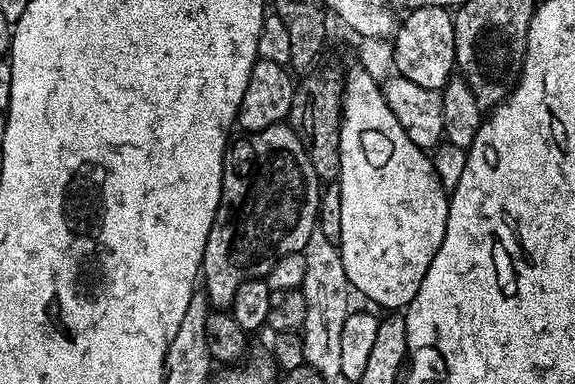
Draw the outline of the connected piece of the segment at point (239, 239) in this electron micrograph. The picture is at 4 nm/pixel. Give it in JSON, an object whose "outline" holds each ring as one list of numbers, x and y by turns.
{"outline":[[280,124,264,130,244,133,243,138,232,137,227,153,223,155,223,183,221,200,205,240,201,267,201,286,207,301,215,310,227,310,233,304,237,288,254,278,266,279,267,274,289,252,303,252,309,236,316,233,319,221,319,196,321,183,305,156,305,148,290,125]]}

